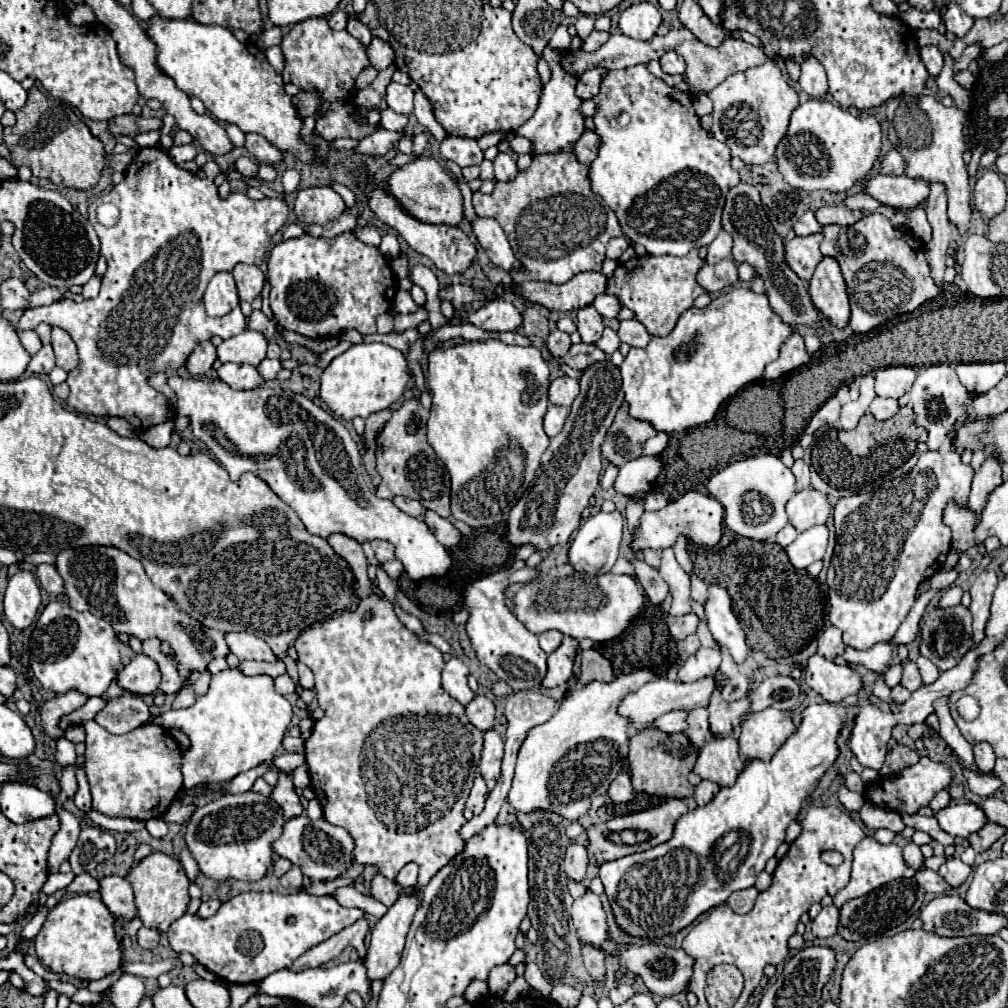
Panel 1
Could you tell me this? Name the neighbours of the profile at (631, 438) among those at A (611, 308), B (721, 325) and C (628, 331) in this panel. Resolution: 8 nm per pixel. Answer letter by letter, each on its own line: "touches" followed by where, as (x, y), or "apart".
A: apart
B: touches (638, 418)
C: apart

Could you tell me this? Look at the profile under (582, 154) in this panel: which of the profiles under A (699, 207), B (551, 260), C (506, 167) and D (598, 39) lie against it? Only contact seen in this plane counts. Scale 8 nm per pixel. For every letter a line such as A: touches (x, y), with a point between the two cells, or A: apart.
A: touches (598, 147)
B: touches (579, 160)
C: apart
D: apart

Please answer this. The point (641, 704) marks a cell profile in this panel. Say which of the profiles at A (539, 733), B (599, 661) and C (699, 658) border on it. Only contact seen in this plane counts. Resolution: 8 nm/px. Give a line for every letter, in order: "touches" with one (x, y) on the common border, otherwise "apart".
A: touches (626, 695)
B: apart
C: touches (691, 682)

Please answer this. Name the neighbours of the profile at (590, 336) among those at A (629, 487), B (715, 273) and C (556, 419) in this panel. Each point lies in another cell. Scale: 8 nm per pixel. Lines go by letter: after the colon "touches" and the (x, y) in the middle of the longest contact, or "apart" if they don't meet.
A: apart
B: apart
C: apart

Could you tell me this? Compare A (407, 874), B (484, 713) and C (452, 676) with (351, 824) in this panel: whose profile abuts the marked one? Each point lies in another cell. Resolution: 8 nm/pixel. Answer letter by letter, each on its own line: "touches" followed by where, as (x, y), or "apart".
A: touches (406, 864)
B: touches (470, 721)
C: touches (446, 691)

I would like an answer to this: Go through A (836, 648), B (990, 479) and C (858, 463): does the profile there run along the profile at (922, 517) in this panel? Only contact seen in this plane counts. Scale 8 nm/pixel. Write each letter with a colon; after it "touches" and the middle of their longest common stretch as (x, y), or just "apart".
A: touches (839, 631)
B: touches (970, 487)
C: touches (863, 492)

